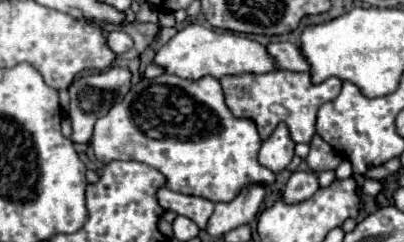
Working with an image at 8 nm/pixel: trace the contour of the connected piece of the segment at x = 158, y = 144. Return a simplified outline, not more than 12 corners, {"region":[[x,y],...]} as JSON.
{"region":[[215,77],[143,79],[95,123],[103,163],[231,201],[273,183]]}

